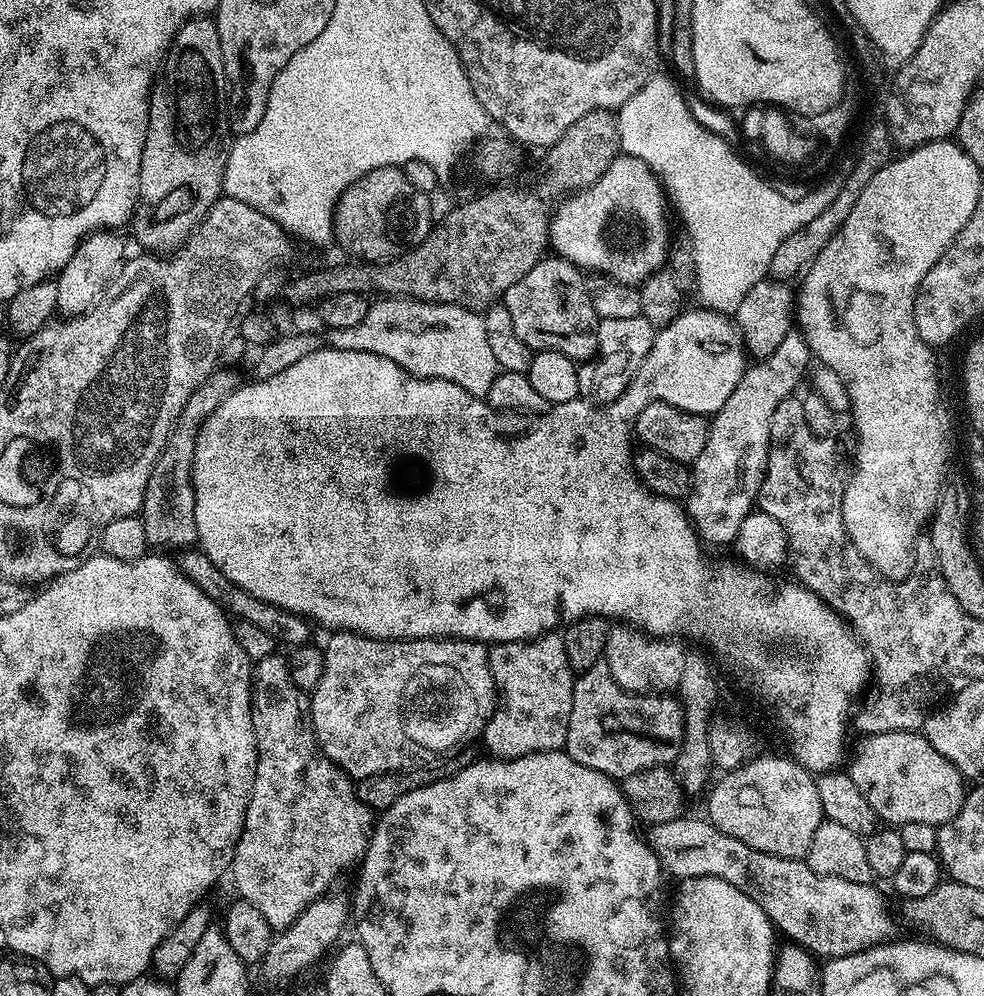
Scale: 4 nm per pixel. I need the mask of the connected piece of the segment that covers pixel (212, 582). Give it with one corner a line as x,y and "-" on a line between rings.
184,550
181,552
184,553
181,554
180,560
178,559
180,571
184,572
199,586
200,592
204,592
211,600
216,601
225,612
231,614
236,620
254,622
254,626
266,630
274,638
284,636
284,640
290,644
289,646
307,644
313,639
313,625
304,617
282,610
270,602
262,602
262,598
254,598
254,594
246,594
246,590
242,590
242,586
230,582
230,578
226,578
226,574
222,574
222,570
218,570
218,566
214,566
214,562
210,562
210,558
205,552
199,550

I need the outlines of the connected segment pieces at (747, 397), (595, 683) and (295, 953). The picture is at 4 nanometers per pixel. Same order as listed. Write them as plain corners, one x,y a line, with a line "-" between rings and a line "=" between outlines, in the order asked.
796,330
788,332
774,354
757,359
745,369
734,394
722,401
716,417
711,417
706,447
690,465
692,486
686,504
705,545
728,544
731,540
733,543
739,537
742,522
757,507
768,465
770,418
774,418
778,402
797,391
808,363
813,360
812,349
803,335
=
603,662
575,677
566,745
568,756
574,758
574,762
582,762
584,766
590,766
591,769
622,782
630,774
649,772
652,768
672,764
680,752
680,747
676,745
676,736
683,739
685,731
684,709
675,695
637,694
622,690
622,686
614,682
608,665
=
325,894
306,906
299,918
273,939
262,961
266,979
286,980
306,971
343,934
348,924
348,900
344,896
332,895

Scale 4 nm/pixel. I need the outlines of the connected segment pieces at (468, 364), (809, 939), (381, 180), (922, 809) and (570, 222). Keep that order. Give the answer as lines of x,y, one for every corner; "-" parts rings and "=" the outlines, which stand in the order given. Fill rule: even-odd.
380,298
369,307
358,326
337,328
327,333
333,348
358,350
390,358
411,376
426,380
449,380
462,390
484,398
498,374
498,365
486,339
481,313
453,304
425,304
423,300
=
681,818
651,825
647,829
646,839
652,845
652,853
660,860
660,867
669,877
687,878
689,876
717,876
730,886
742,890
746,898
758,902
762,910
772,919
773,925
781,933
789,936
793,945
804,948
813,957
837,960
855,952
864,952
877,944
895,941
896,920
888,909
888,900
876,889
875,883
859,884
846,878
834,878
818,874
803,859
791,860
774,854
766,854
746,846
746,842
738,842
738,838
730,838
730,834
722,834
707,819
687,820
=
399,167
379,168
356,180
336,202
334,240
360,262
393,260
424,241
434,227
429,193
415,189
=
919,731
914,732
873,732
860,744
856,757
847,765
854,786
862,790
866,802
874,806
877,817
892,826
901,826
910,822
922,822
935,826
950,823
964,805
966,778
=
619,155
616,161
603,172
598,179
589,184
587,188
577,191
566,204
560,209
555,209
554,215
550,220
550,248
555,255
560,256
564,260
569,260
577,268
588,274
599,274
601,277
607,277
609,281
627,284
631,286
639,286
645,280
651,278
654,273
661,271
665,267
666,261
669,259
670,240
668,242
668,208
664,205
665,189
662,187
662,181
659,176
653,172
652,168
646,162
639,160
637,156

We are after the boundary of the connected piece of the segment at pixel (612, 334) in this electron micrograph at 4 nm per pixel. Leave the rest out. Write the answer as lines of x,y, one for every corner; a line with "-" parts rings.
642,315
632,318
601,319
596,325
600,347
593,359
579,365
580,396
597,405
609,404
617,400
632,383
637,372
645,367
648,351
657,331
657,325
652,324

